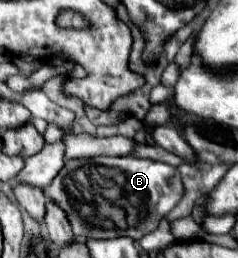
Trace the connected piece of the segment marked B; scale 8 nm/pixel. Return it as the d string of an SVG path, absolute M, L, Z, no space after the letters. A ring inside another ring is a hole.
M88 157L70 159L54 181L44 187L46 199L54 199L68 215L74 235L88 239L132 237L140 239L152 233L160 219L182 199L182 179L178 169L152 159L136 157ZM72 173L86 175L82 181L72 179Z

